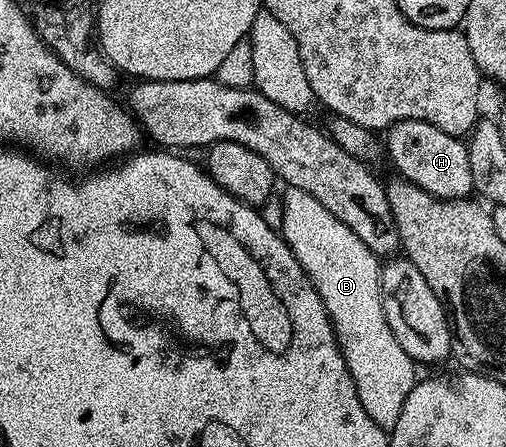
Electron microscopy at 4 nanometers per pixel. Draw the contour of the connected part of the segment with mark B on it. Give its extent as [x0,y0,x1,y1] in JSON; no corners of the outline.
[280,187,417,429]

